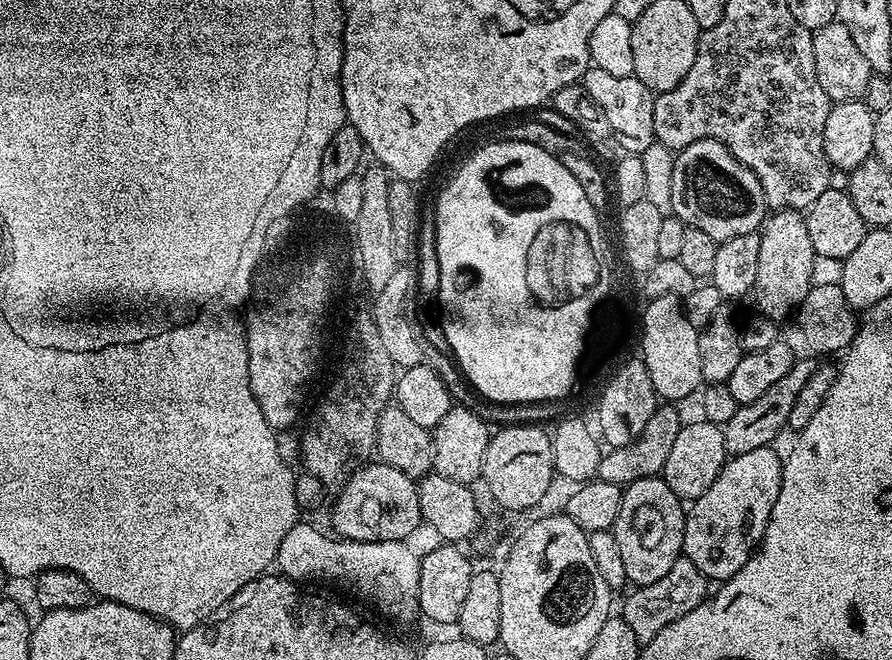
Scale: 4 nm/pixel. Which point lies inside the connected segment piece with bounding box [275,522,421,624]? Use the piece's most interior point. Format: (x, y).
(387, 574)

